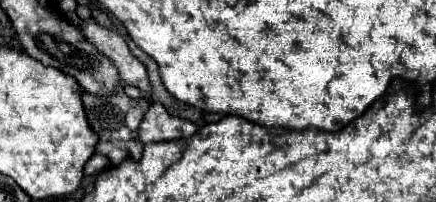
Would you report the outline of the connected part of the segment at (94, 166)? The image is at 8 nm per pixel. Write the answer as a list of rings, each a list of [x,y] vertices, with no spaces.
[[[92,155],[88,159],[88,163],[84,165],[84,177],[90,177],[90,175],[102,171],[106,165],[108,165],[108,161],[104,159],[104,155]]]

